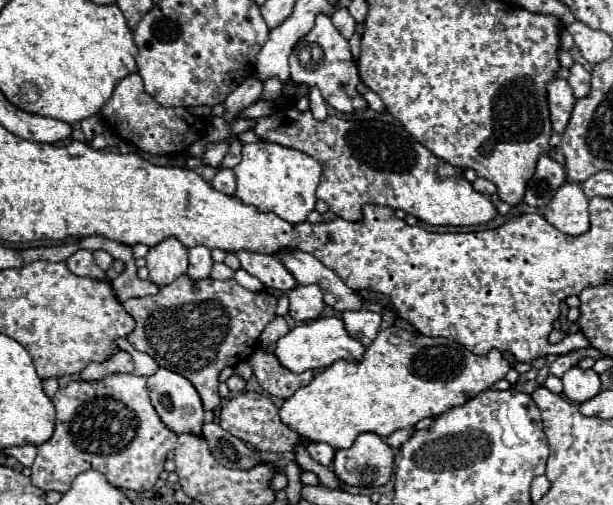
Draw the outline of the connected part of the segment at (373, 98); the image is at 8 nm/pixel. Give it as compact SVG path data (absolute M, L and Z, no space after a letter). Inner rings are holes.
M359 84L359 92L365 96L365 100L369 102L369 108L371 110L375 110L375 112L387 112L385 110L385 104L381 102L381 98L373 90L369 90L365 84Z

